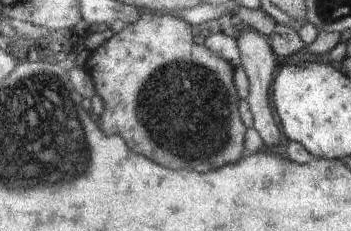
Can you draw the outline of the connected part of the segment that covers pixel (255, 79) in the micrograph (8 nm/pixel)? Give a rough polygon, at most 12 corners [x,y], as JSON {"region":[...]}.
{"region":[[252,28],[237,40],[249,80],[253,127],[273,150],[280,130],[270,110],[276,54]]}

